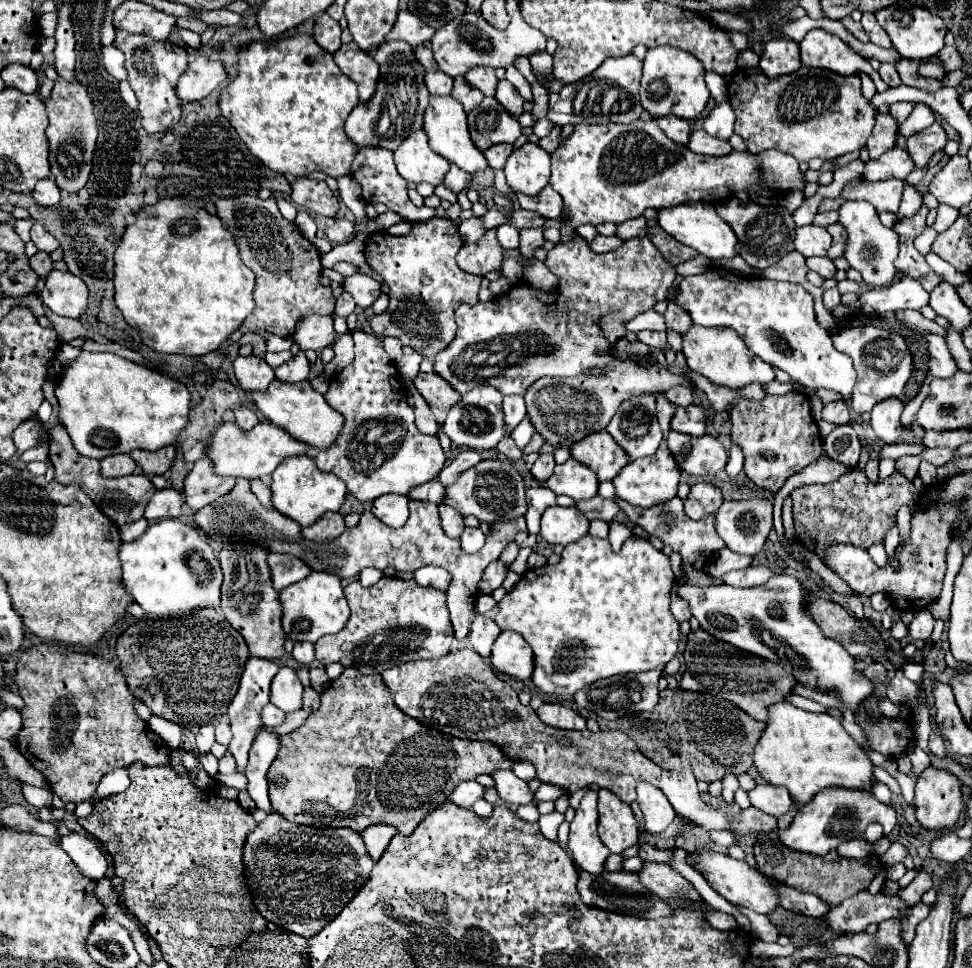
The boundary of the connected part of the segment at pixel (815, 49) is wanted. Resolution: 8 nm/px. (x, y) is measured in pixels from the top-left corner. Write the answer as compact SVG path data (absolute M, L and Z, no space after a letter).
M814 28L804 36L804 40L800 42L800 58L804 66L832 70L844 76L856 74L860 70L868 72L877 92L885 92L889 88L866 58L858 56L848 44L844 44L840 38L826 30Z

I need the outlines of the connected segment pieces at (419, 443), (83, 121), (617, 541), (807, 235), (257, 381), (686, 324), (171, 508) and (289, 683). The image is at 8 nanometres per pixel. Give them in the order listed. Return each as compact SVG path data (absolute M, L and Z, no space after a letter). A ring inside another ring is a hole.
M356 330L352 336L356 358L350 366L346 366L332 378L330 388L324 394L326 402L344 416L342 436L338 436L338 444L334 444L334 448L318 452L316 464L320 470L332 472L338 478L342 478L348 486L348 492L356 496L360 502L370 502L382 494L408 494L414 486L434 480L444 468L446 456L440 448L438 436L426 436L416 428L414 412L408 406L406 388L396 380L398 372L384 350L382 338L368 334L364 330Z
M62 78L56 80L50 98L44 100L50 124L46 128L46 136L50 140L50 168L52 178L60 190L68 194L76 194L88 182L92 170L92 154L98 136L98 124L94 116L92 100L86 92L86 86L80 82L66 82Z
M610 522L608 526L610 526L608 540L610 540L610 544L612 544L612 550L618 552L618 550L622 548L624 540L628 540L628 538L632 536L632 530L630 530L626 524L622 524L622 522Z
M814 224L796 228L794 246L806 258L810 258L810 256L826 256L828 248L830 248L830 242L832 242L832 238L826 232L826 228L820 228L820 226L814 226Z
M238 356L234 360L234 374L244 392L264 392L274 380L274 370L256 356Z
M676 288L674 298L668 300L668 308L666 308L666 312L664 312L666 328L672 328L672 330L684 334L684 332L692 326L692 318L690 318L690 314L676 302L676 296L678 296L678 288Z
M164 488L150 498L144 516L150 522L164 518L178 518L182 514L182 504L184 504L182 496L174 488Z
M282 666L272 680L270 702L282 708L284 712L292 712L302 708L302 692L304 692L304 686L296 670L290 666Z

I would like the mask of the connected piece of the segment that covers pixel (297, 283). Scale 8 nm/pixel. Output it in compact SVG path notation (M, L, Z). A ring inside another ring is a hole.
M258 196L222 198L216 202L216 210L224 228L232 232L240 248L242 262L256 274L256 310L240 326L242 334L254 332L262 338L288 338L294 334L294 328L302 318L312 314L334 314L336 300L332 296L332 288L320 284L320 252L292 222L282 218L274 196L270 196L268 200L260 200Z

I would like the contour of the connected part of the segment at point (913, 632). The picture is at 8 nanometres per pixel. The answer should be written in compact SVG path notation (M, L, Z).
M928 609L916 610L914 620L908 626L908 636L912 640L928 640L932 634L932 626L934 626L934 618Z

